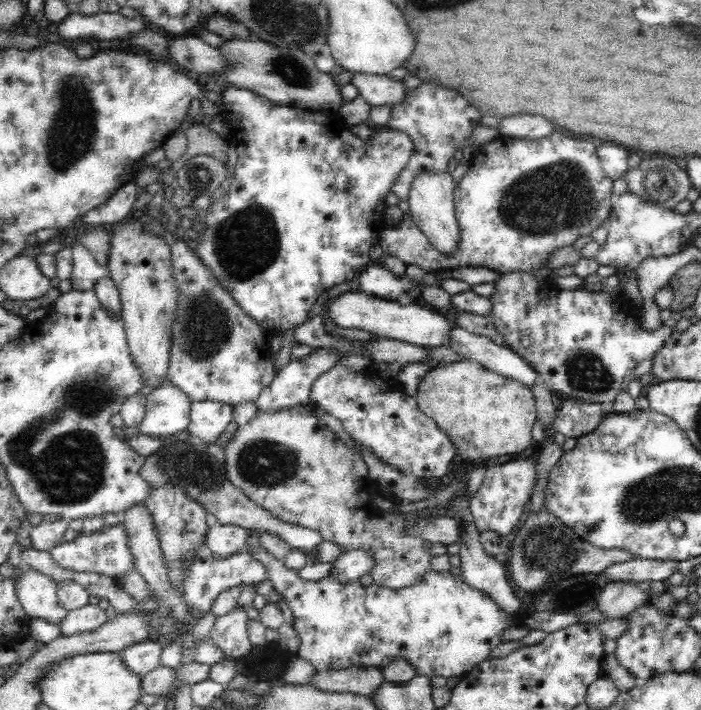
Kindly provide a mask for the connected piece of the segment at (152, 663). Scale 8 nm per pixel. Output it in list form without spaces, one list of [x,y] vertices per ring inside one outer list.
[[[148,639],[140,643],[128,644],[116,653],[120,655],[122,665],[141,678],[159,665],[161,647],[157,641]]]

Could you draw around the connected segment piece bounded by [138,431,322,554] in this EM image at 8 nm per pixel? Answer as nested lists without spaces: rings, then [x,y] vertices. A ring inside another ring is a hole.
[[[187,431],[180,432],[178,441],[171,440],[170,445],[144,456],[138,474],[152,489],[166,486],[180,487],[186,493],[186,497],[200,503],[206,514],[210,513],[216,516],[217,522],[221,525],[233,524],[244,529],[266,530],[266,533],[286,540],[290,547],[304,554],[312,552],[318,544],[321,544],[318,532],[311,532],[310,529],[302,526],[282,523],[262,507],[256,506],[239,488],[236,488],[228,479],[226,450],[221,445],[208,444],[200,438],[194,437],[184,439],[184,434],[187,434]]]

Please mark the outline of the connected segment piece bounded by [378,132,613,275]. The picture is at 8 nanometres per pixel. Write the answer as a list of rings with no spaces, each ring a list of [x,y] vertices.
[[[550,132],[538,140],[498,137],[478,148],[464,178],[455,186],[455,213],[461,230],[461,242],[454,257],[448,259],[438,255],[410,215],[405,215],[395,227],[385,228],[378,242],[386,254],[393,254],[406,264],[414,264],[425,271],[484,266],[503,275],[541,268],[546,262],[546,254],[574,244],[580,236],[591,236],[596,229],[608,224],[613,207],[613,180],[603,171],[596,148],[584,139],[562,136],[558,132]]]

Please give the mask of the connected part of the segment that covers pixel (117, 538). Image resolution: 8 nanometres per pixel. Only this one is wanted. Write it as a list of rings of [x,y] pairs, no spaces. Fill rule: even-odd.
[[[123,522],[104,525],[100,530],[92,533],[78,531],[76,537],[67,544],[57,545],[51,554],[62,568],[76,572],[94,572],[119,582],[119,579],[135,570],[134,557],[130,551],[130,537]]]

